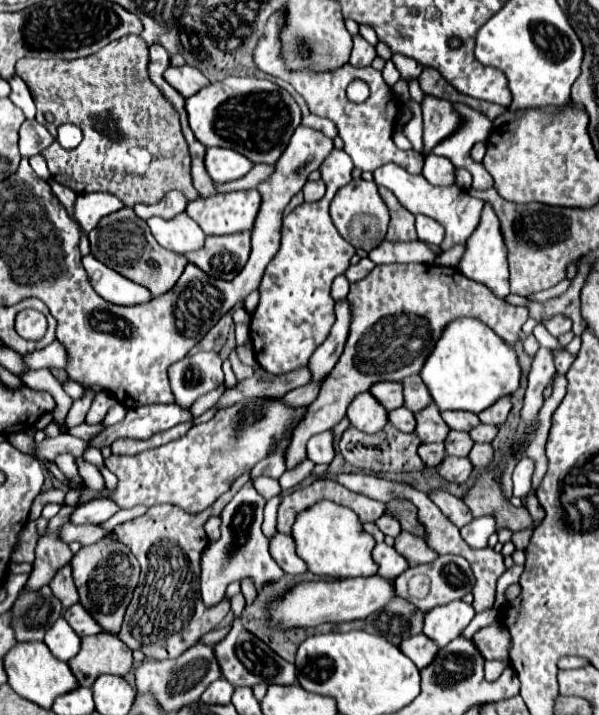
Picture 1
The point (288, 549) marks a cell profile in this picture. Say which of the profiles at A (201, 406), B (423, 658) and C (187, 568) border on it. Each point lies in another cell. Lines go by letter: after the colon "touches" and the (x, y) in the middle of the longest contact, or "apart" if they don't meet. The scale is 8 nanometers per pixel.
A: apart
B: apart
C: apart

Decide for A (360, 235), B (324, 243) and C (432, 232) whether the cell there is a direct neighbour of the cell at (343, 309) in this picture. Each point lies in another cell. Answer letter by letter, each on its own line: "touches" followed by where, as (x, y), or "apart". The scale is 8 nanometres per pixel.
A: apart
B: touches (327, 335)
C: apart

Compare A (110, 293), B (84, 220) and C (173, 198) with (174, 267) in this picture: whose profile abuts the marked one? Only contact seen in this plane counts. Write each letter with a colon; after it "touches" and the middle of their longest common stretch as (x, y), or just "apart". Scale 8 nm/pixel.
A: touches (122, 275)
B: touches (103, 217)
C: touches (138, 215)

